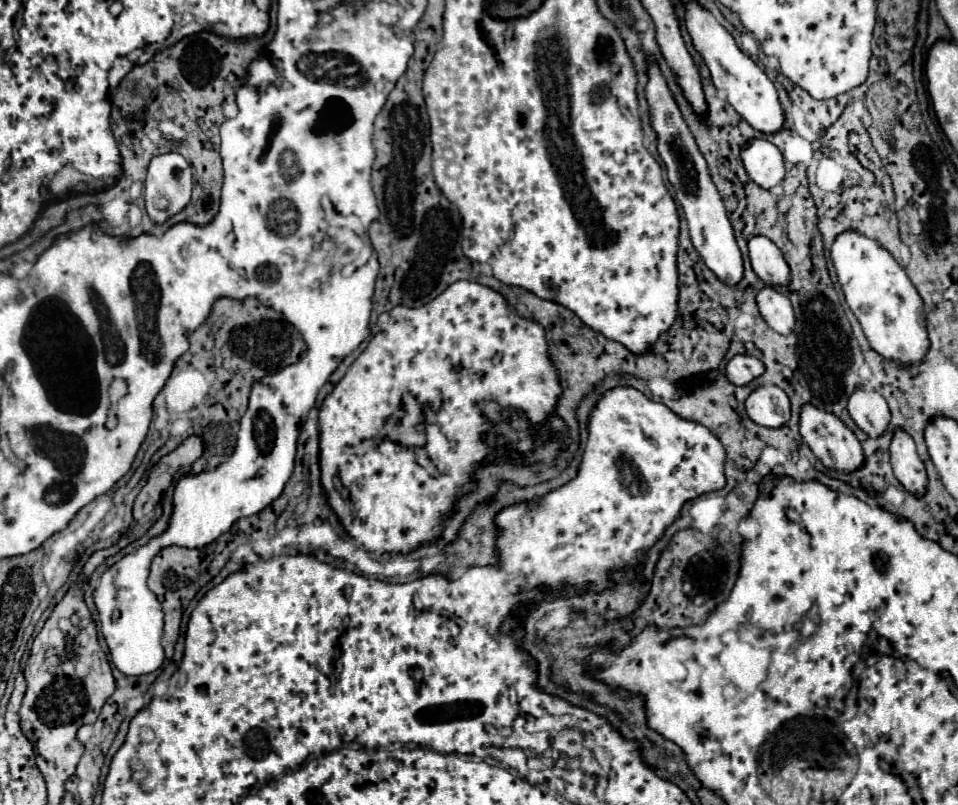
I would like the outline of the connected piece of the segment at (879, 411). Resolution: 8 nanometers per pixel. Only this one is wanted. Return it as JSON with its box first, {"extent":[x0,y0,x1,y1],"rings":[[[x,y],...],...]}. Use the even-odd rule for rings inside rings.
{"extent":[848,390,890,438],"rings":[[[856,390],[850,396],[848,412],[856,426],[870,438],[878,438],[890,424],[890,410],[886,400],[874,390]]]}

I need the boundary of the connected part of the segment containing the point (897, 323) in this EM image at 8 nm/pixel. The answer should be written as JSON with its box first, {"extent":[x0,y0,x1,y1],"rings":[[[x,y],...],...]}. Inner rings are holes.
{"extent":[832,230,930,366],"rings":[[[854,230],[842,232],[836,238],[836,242],[832,244],[832,260],[834,260],[834,268],[838,272],[838,280],[844,290],[846,302],[848,302],[850,310],[854,312],[854,316],[858,318],[858,322],[862,324],[862,330],[864,330],[872,350],[890,362],[900,362],[902,366],[920,366],[924,362],[924,356],[930,350],[930,340],[928,340],[928,332],[926,332],[926,316],[924,316],[922,298],[920,298],[918,290],[914,288],[914,284],[910,282],[910,278],[906,276],[904,268],[878,242],[868,240],[866,236],[858,234]]]}

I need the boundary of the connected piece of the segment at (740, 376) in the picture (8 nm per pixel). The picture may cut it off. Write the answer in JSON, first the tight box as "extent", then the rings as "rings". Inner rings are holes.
{"extent":[726,354,764,386],"rings":[[[748,354],[734,356],[726,366],[726,376],[732,384],[744,386],[750,384],[754,378],[764,374],[764,364],[758,358],[752,358]]]}

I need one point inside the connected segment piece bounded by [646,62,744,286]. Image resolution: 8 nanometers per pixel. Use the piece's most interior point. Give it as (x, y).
(712, 236)

